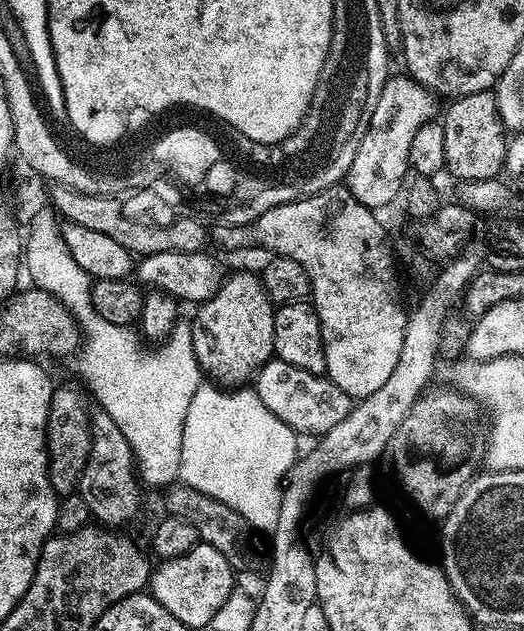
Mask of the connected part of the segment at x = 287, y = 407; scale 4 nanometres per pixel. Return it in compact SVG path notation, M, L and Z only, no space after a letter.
M278 360L266 362L259 369L253 379L253 389L261 404L265 404L265 408L269 408L269 412L273 412L277 420L289 424L289 428L293 428L299 436L322 436L325 432L337 428L337 424L341 424L345 416L349 416L353 405L353 399L341 392L341 388L337 388L337 384L333 384L330 378L305 372L305 368L293 368L293 364Z

